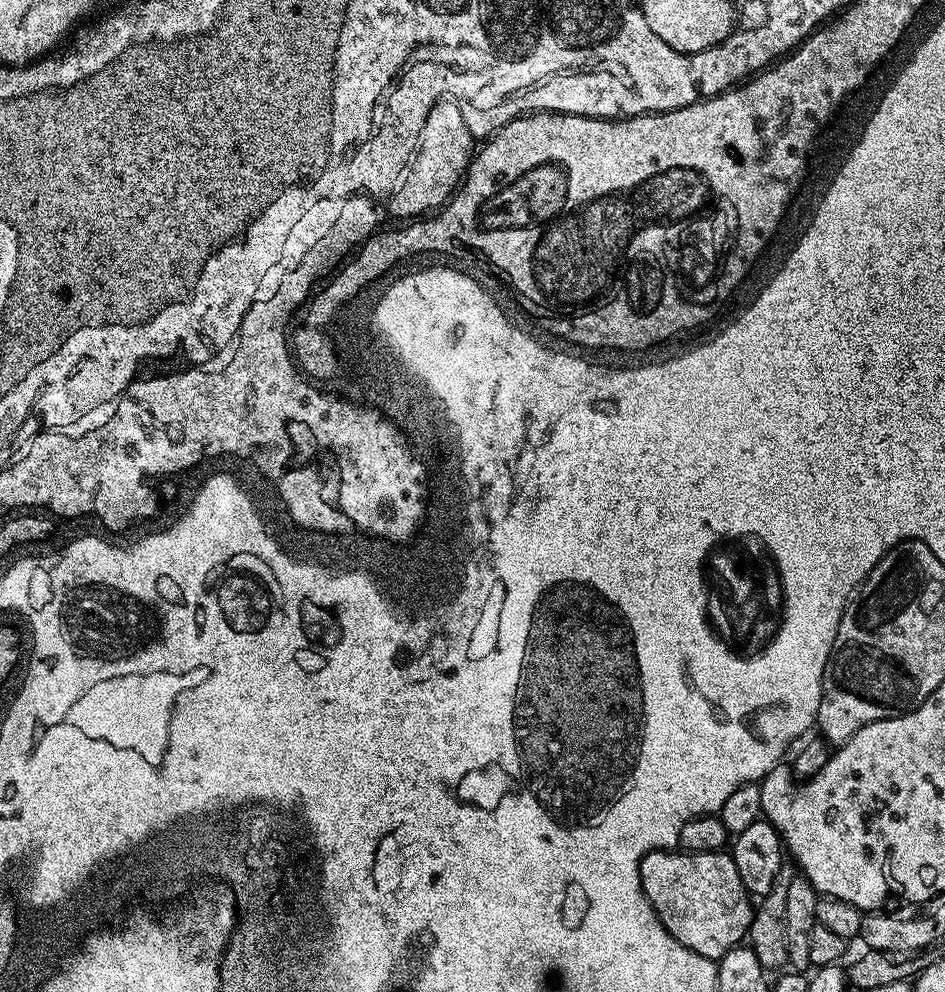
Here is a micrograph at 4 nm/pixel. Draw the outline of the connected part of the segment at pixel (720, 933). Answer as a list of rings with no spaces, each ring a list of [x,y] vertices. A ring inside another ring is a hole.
[[[721,850],[684,854],[681,855],[681,860],[675,860],[674,857],[675,855],[668,854],[663,858],[653,859],[646,868],[647,886],[665,918],[683,940],[704,952],[725,954],[724,952],[738,947],[739,944],[741,947],[747,941],[748,931],[754,922],[758,900],[748,887],[746,878],[742,878],[742,870],[735,855],[731,851]]]

